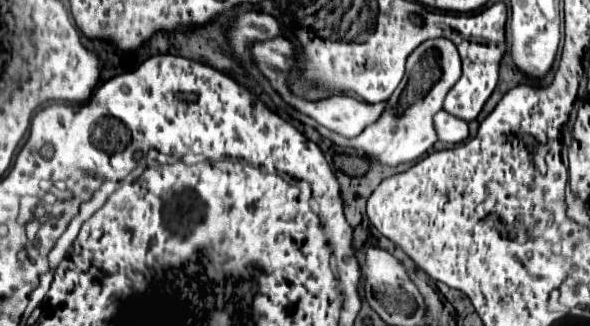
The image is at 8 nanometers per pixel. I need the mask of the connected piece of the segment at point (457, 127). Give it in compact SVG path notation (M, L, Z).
M445 110L435 114L435 128L439 134L439 140L459 144L469 136L469 124L461 118L457 120L453 114L447 114Z

